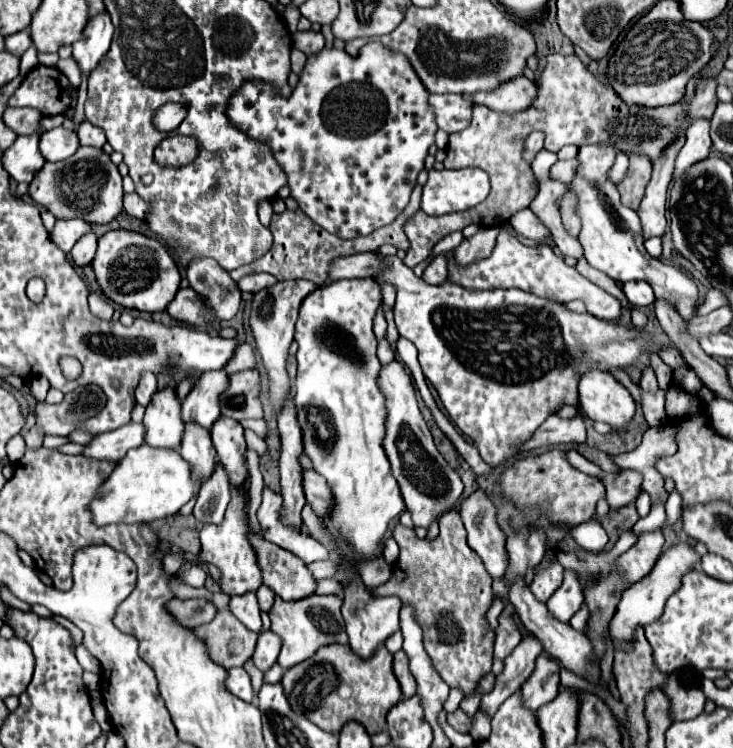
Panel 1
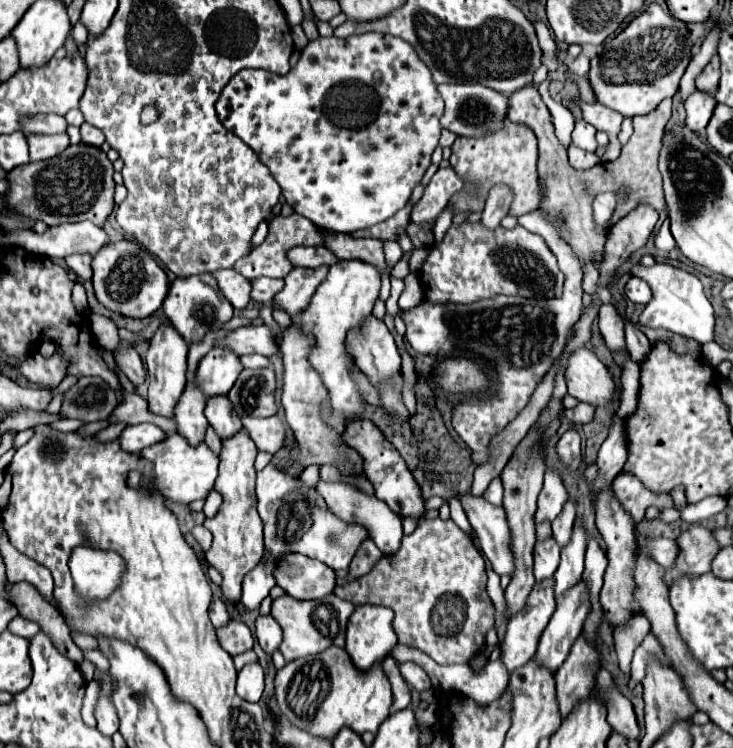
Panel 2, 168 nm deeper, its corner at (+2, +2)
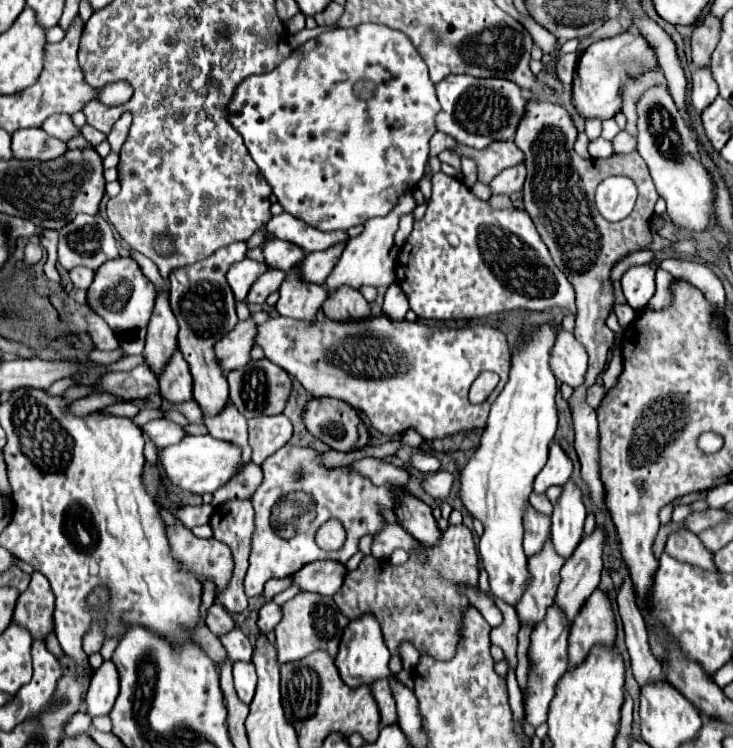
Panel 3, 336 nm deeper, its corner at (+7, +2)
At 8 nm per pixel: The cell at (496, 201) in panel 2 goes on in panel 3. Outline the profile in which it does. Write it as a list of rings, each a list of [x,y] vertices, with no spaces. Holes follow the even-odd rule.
[[[518,163],[518,165],[508,167],[502,173],[498,173],[498,177],[490,183],[490,187],[492,187],[494,193],[512,195],[514,191],[520,191],[522,189],[524,179],[526,179],[526,165],[524,163]]]

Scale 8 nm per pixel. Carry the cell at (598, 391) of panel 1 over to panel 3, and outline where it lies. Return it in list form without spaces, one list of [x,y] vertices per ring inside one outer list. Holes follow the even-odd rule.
[[[560,327],[556,331],[556,343],[550,351],[550,369],[554,377],[560,383],[578,387],[584,381],[586,367],[588,367],[586,349],[576,341],[576,337],[570,331]]]

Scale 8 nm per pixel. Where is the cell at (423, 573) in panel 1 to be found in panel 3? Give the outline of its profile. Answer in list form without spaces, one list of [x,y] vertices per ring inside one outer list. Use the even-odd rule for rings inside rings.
[[[450,525],[442,533],[440,545],[424,547],[424,551],[428,555],[426,565],[410,557],[400,567],[390,565],[386,559],[366,555],[360,565],[346,575],[334,601],[348,619],[358,619],[364,613],[374,615],[392,655],[396,655],[398,645],[408,639],[418,651],[428,651],[436,659],[450,659],[456,653],[462,611],[468,607],[468,601],[456,593],[454,583],[478,585],[478,553],[472,531],[466,525]]]

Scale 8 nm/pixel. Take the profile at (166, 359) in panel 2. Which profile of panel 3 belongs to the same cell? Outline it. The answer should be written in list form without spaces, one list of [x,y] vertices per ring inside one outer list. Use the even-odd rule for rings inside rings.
[[[156,291],[156,305],[152,319],[148,323],[148,333],[146,333],[146,347],[144,347],[144,357],[146,363],[154,369],[154,373],[162,373],[164,365],[168,363],[168,357],[178,347],[178,321],[170,309],[168,295],[164,291]]]

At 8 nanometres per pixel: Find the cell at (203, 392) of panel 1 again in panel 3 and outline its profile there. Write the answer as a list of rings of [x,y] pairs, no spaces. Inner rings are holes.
[[[248,317],[244,321],[238,321],[238,325],[214,345],[216,357],[226,373],[244,367],[250,361],[250,351],[254,347],[256,331],[258,325],[254,323],[252,317]]]

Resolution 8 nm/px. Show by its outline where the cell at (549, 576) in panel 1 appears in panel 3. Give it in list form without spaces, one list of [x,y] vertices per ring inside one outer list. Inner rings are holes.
[[[532,505],[524,509],[524,551],[526,555],[534,555],[540,551],[544,541],[550,535],[550,517],[538,513]]]

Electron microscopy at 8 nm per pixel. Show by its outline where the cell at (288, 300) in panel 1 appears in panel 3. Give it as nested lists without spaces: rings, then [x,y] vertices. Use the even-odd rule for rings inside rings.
[[[338,243],[338,245],[332,245],[324,251],[316,251],[316,253],[308,253],[302,261],[302,273],[304,273],[304,279],[310,281],[310,283],[318,283],[318,285],[324,285],[326,277],[332,273],[334,265],[338,263],[342,251],[344,251],[346,243]]]

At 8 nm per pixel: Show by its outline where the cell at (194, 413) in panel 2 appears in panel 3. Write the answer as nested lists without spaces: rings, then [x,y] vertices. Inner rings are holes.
[[[176,349],[160,373],[160,395],[168,401],[192,399],[192,375],[180,349]]]

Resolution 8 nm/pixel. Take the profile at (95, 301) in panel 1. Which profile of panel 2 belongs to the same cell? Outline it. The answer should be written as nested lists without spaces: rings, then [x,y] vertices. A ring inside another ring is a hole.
[[[91,313],[89,315],[89,327],[91,327],[91,333],[93,333],[97,345],[101,345],[107,351],[113,351],[117,347],[117,343],[119,343],[117,327],[109,317],[99,315],[99,313]]]

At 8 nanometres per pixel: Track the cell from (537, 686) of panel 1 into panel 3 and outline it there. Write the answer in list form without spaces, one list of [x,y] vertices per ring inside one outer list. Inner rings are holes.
[[[596,525],[594,533],[584,535],[574,553],[564,563],[560,575],[562,581],[556,593],[556,605],[560,605],[572,621],[586,597],[598,587],[602,573],[602,549],[606,543],[606,529]]]

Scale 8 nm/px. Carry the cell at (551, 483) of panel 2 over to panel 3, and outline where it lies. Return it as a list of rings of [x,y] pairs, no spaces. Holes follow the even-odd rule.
[[[552,441],[550,453],[548,453],[548,463],[534,479],[534,491],[546,493],[546,489],[552,485],[564,485],[564,481],[568,481],[570,475],[572,475],[570,457],[564,453],[564,449],[556,441]]]

